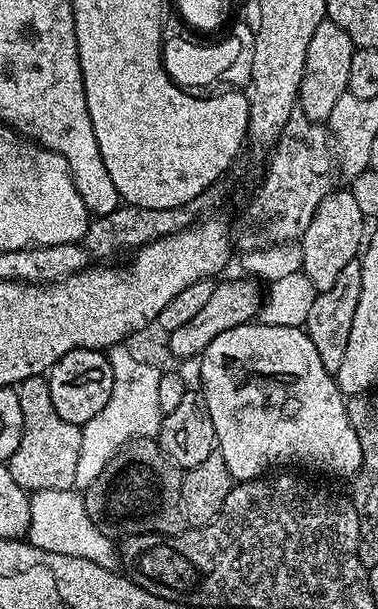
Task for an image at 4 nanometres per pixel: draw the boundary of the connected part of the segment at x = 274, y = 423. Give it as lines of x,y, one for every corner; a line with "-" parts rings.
251,320
243,326
228,328
228,332
220,332
212,344
202,351
202,383
200,389
202,395
208,400
208,412
212,415
212,428
214,429
214,441
217,453
224,456
224,464
228,464
228,472
235,483
251,482
254,478
261,478
267,472
275,468
298,468
294,466
307,466
310,470
319,470
322,474
331,474
334,478
346,478
357,474
362,466
362,453
360,452
360,440
356,440
356,432
348,420
346,411
346,398
338,384
335,375
324,368
316,347
301,326
264,326
261,321

